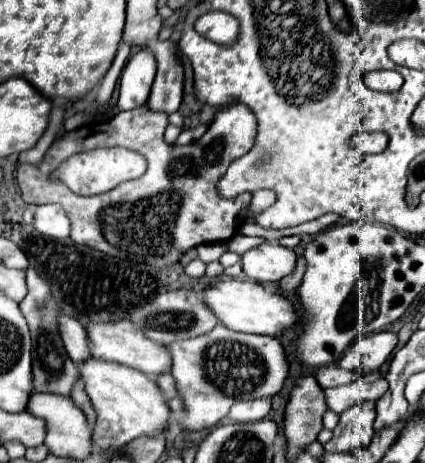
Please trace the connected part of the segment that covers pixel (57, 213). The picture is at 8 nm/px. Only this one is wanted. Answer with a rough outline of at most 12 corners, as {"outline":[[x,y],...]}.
{"outline":[[57,204],[37,206],[33,226],[53,240],[70,235],[70,221]]}

